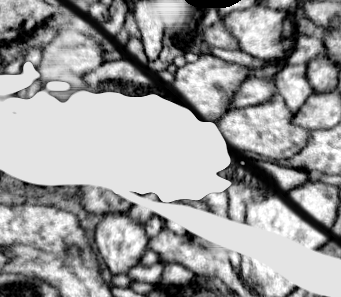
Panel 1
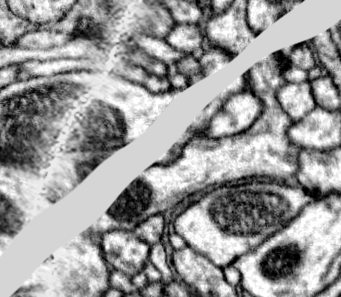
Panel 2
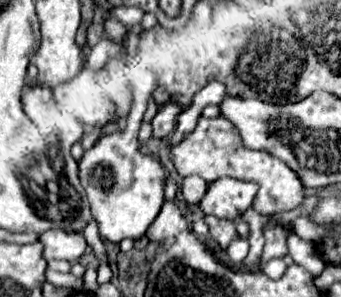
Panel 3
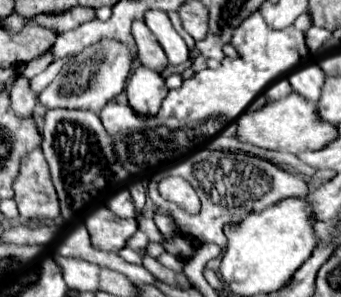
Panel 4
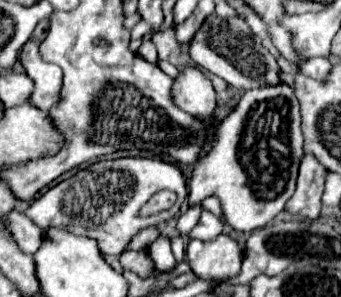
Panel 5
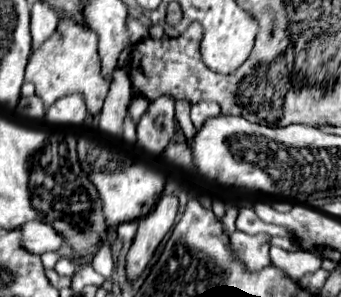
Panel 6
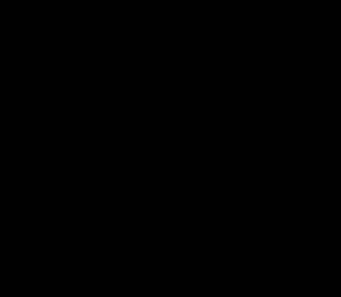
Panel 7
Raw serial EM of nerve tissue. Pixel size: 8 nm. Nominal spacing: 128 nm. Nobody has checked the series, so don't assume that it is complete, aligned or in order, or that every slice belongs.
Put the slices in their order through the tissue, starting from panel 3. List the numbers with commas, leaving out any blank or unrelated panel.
3, 6, 2, 1, 4, 5

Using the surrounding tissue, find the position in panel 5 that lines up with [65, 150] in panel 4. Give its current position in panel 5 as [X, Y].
[285, 134]

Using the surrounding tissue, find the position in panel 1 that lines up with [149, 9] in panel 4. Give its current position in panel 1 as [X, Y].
[140, 2]

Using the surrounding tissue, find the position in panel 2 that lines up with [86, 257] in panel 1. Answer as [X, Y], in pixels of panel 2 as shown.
[95, 270]

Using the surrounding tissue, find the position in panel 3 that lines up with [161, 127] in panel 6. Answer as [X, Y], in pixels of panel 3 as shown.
[175, 102]

